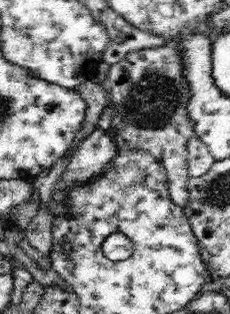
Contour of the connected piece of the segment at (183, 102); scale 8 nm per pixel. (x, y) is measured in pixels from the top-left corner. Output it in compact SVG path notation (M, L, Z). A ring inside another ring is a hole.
M162 45L132 50L125 55L122 62L110 65L101 86L107 90L103 114L108 114L110 126L106 132L116 141L120 151L150 153L166 171L171 199L183 207L188 200L186 142L195 136L195 132L186 114L188 87L181 74L180 57L176 49Z

